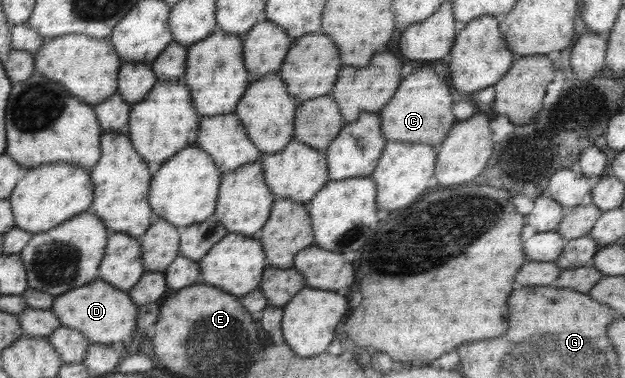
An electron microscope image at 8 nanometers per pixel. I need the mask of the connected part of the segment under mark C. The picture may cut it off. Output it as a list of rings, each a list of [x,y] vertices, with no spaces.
[[[423,67],[419,71],[413,71],[409,77],[405,77],[399,89],[395,91],[393,99],[377,112],[381,120],[381,133],[389,142],[425,144],[437,149],[457,122],[452,110],[453,106],[449,85],[437,75],[433,67]]]

